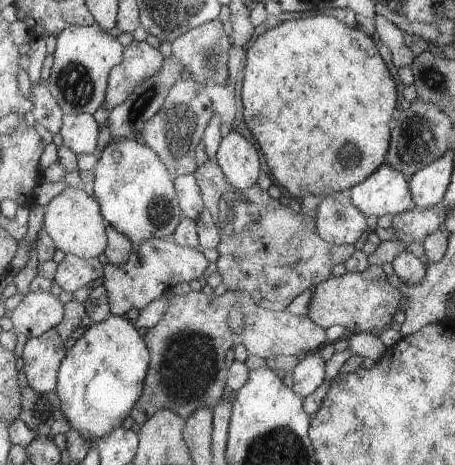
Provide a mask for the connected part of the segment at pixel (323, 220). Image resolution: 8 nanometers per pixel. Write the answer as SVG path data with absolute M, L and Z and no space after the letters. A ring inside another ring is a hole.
M349 190L332 193L317 207L316 230L330 244L354 244L367 230L365 216L350 202Z

